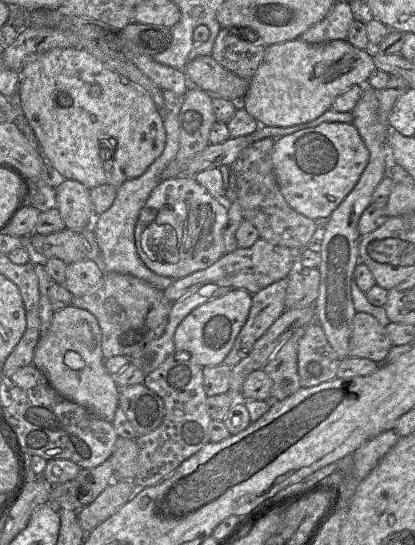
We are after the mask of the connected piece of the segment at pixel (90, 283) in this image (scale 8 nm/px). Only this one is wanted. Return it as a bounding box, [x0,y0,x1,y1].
[63,260,103,296]

